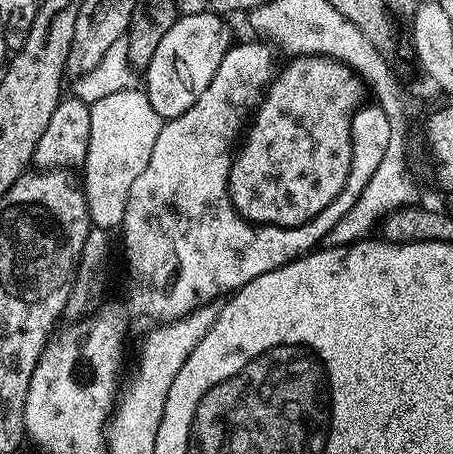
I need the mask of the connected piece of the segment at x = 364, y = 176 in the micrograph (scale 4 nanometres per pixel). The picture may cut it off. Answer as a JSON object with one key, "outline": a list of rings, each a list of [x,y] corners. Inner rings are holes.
{"outline":[[[234,42],[230,46],[223,61],[219,61],[219,69],[215,69],[215,77],[211,77],[211,85],[207,85],[207,89],[199,93],[199,101],[195,101],[195,105],[191,105],[187,113],[162,122],[159,137],[155,137],[155,149],[151,149],[151,161],[147,163],[147,169],[139,173],[135,185],[131,185],[127,209],[121,222],[123,232],[125,231],[125,263],[129,266],[129,307],[135,314],[153,319],[149,321],[168,321],[183,317],[207,303],[239,290],[247,285],[247,281],[255,281],[255,277],[271,273],[271,269],[279,269],[292,259],[300,259],[318,245],[324,244],[335,221],[339,221],[339,217],[343,217],[343,213],[347,213],[347,209],[351,209],[351,205],[359,201],[359,193],[363,193],[367,181],[371,181],[371,173],[375,173],[379,161],[383,161],[383,152],[387,149],[390,136],[387,116],[381,106],[362,106],[353,115],[351,169],[339,197],[335,197],[335,201],[331,201],[327,209],[315,213],[311,221],[298,227],[248,223],[235,209],[229,196],[229,170],[233,164],[235,144],[243,135],[243,125],[250,122],[257,104],[265,94],[265,88],[273,82],[275,74],[274,48],[268,42],[260,42]]]}

